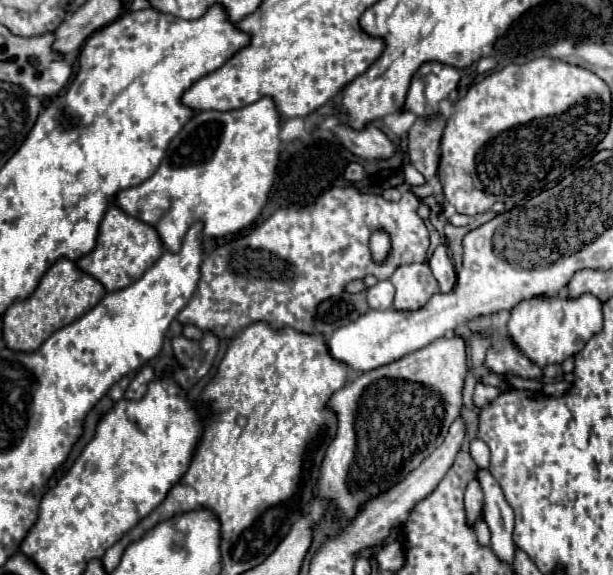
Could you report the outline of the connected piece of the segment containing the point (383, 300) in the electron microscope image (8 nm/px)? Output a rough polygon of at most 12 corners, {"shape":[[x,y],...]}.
{"shape":[[379,281],[367,289],[367,303],[379,311],[393,305],[395,287]]}

